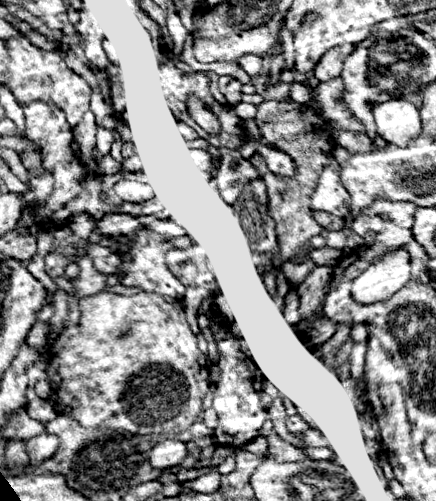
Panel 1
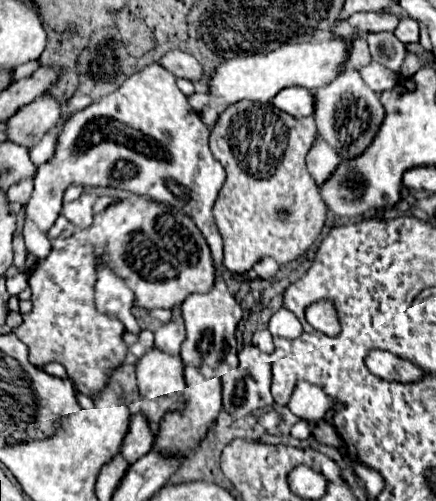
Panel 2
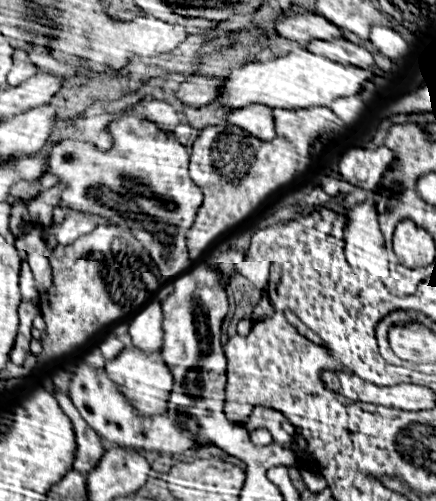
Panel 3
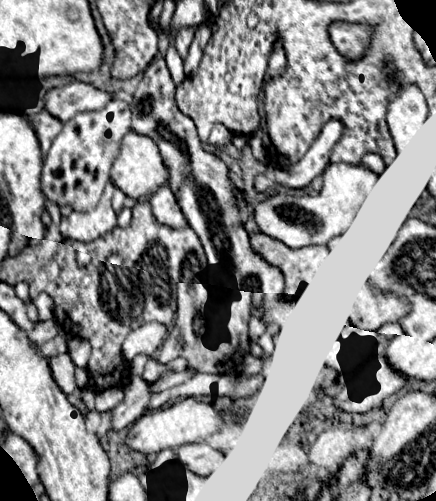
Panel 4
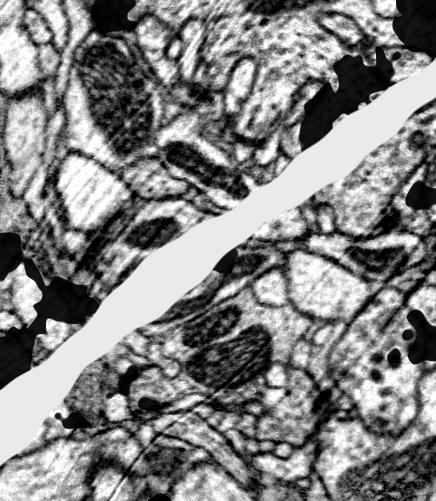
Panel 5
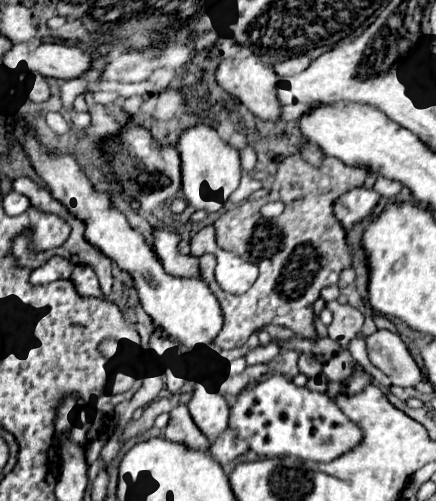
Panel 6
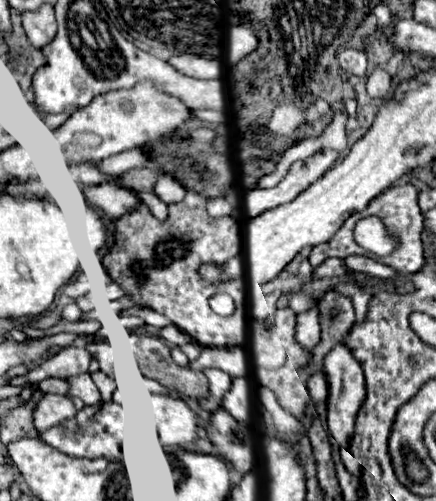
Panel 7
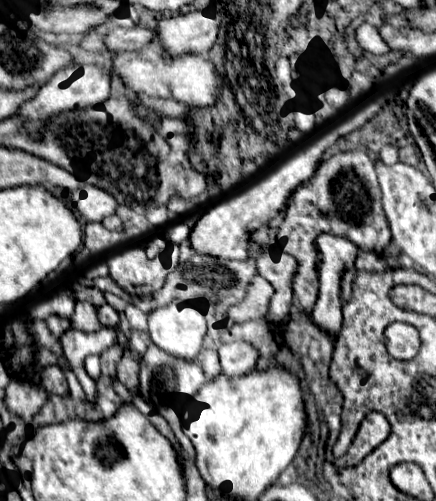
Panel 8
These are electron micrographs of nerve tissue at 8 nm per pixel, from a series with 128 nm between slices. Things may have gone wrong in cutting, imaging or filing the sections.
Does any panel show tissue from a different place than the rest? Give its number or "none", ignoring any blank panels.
1

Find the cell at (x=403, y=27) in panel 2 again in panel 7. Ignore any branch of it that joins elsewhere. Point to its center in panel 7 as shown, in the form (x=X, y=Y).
(x=379, y=84)

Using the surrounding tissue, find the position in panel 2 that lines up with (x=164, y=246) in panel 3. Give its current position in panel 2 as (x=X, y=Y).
(x=201, y=227)

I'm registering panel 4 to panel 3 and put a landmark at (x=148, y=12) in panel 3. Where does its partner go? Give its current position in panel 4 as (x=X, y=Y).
(x=346, y=499)

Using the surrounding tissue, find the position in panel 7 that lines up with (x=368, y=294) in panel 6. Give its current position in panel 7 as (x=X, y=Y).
(x=50, y=293)

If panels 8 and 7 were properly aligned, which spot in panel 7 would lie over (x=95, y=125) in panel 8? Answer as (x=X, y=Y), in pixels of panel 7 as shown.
(x=164, y=138)

